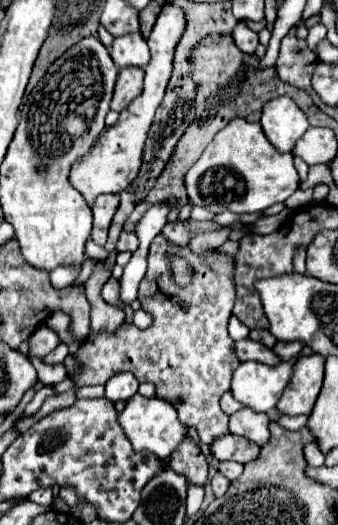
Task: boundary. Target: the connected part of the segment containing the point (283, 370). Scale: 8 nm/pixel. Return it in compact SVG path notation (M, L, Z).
M305 346L295 358L283 360L275 366L267 366L261 362L241 362L233 374L233 384L231 384L233 396L243 406L255 412L267 412L275 408L285 386L293 376L293 366L297 358L313 353L311 348Z

